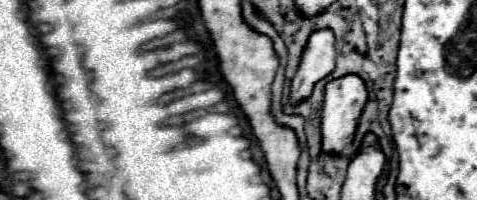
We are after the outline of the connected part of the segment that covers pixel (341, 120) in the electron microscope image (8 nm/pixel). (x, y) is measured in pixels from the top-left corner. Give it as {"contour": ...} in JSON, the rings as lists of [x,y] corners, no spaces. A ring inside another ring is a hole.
{"contour":[[[347,73],[327,83],[325,87],[325,103],[321,113],[321,133],[323,133],[323,149],[331,153],[341,153],[351,141],[357,127],[357,119],[367,103],[365,81],[357,73]]]}

